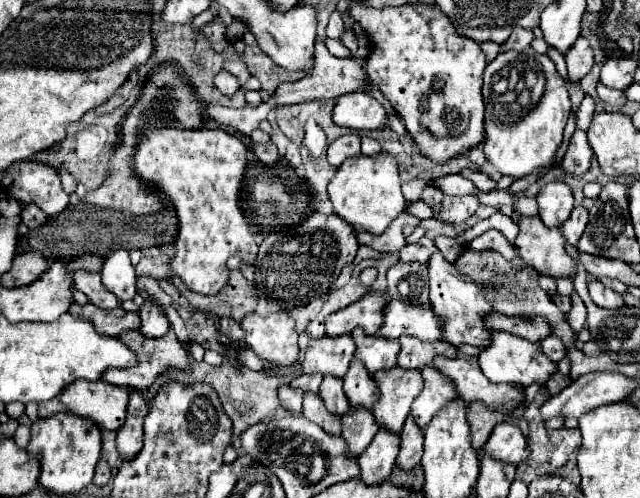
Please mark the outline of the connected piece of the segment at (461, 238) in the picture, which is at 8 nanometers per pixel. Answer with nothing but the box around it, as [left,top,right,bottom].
[455,212,519,246]

